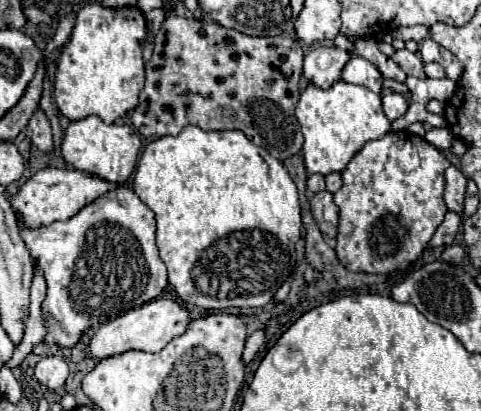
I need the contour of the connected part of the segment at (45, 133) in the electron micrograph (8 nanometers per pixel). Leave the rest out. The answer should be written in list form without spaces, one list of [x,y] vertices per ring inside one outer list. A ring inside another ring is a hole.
[[[35,111],[35,115],[29,121],[29,139],[31,143],[43,151],[43,153],[53,153],[53,135],[51,135],[51,125],[47,121],[47,117],[41,111]]]

